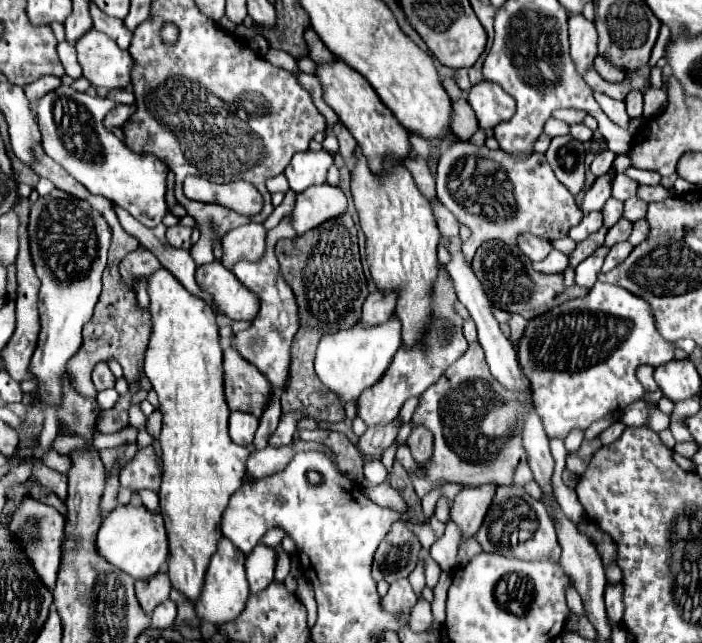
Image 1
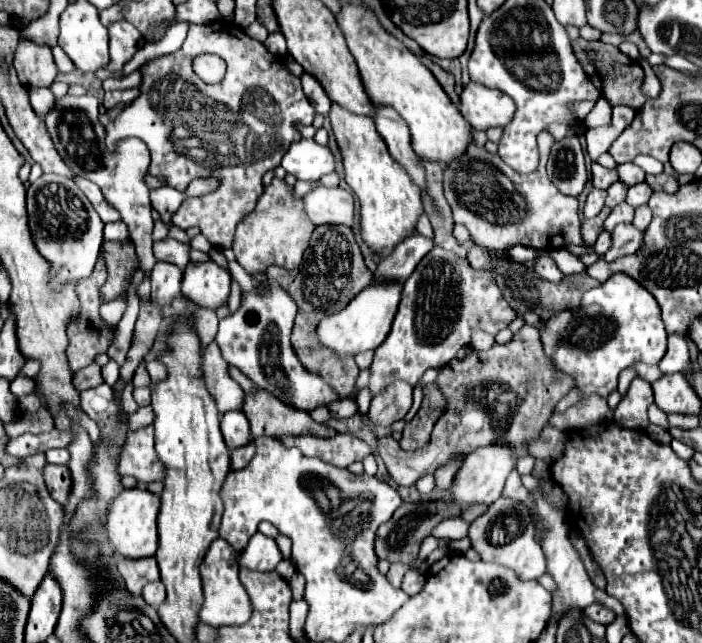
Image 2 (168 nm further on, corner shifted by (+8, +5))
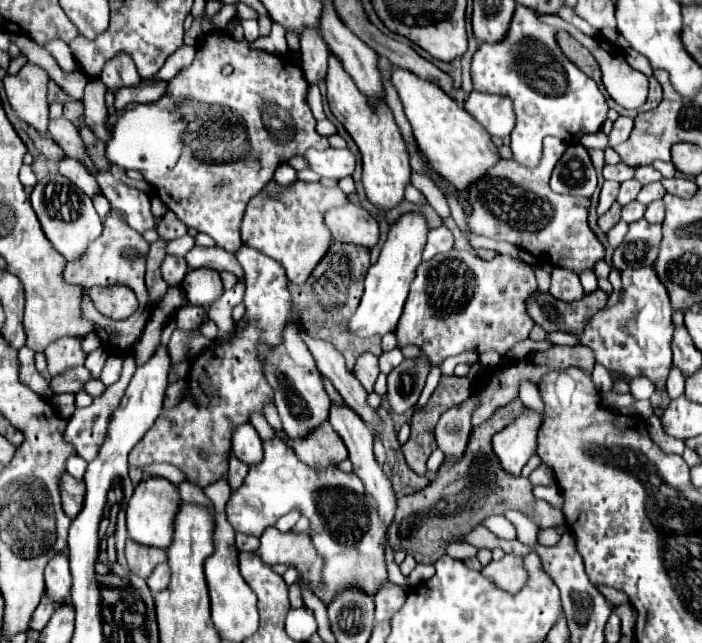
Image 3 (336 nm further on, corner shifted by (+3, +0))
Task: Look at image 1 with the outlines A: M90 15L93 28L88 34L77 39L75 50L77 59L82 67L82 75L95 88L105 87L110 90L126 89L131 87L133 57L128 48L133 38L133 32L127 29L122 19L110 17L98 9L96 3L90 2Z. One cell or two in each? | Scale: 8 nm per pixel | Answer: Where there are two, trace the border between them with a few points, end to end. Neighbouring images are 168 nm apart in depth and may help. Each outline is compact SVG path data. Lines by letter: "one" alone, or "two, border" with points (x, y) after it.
A: two, border (93, 28), (104, 32), (119, 47), (127, 50)

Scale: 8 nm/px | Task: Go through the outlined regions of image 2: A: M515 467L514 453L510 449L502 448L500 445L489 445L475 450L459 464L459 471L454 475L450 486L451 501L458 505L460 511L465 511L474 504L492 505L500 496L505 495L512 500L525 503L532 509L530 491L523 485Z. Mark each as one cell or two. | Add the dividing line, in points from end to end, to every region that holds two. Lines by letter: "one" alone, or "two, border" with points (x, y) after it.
A: two, border (514, 469), (506, 478), (502, 494)

